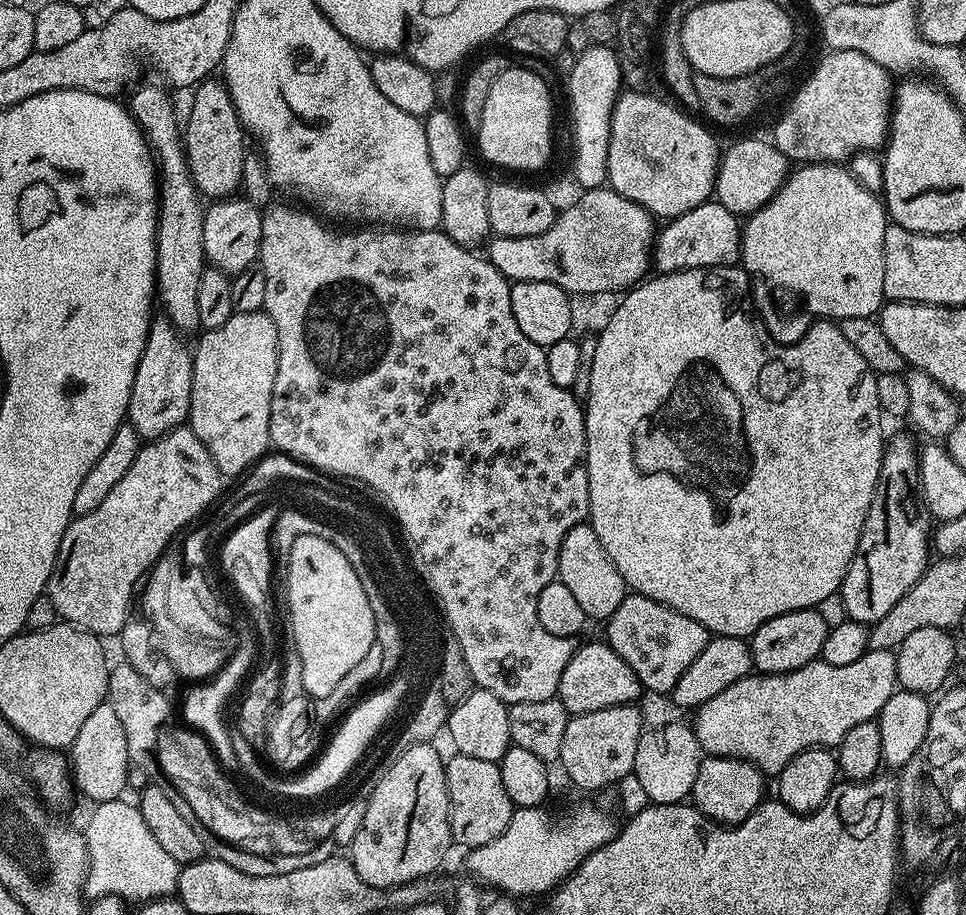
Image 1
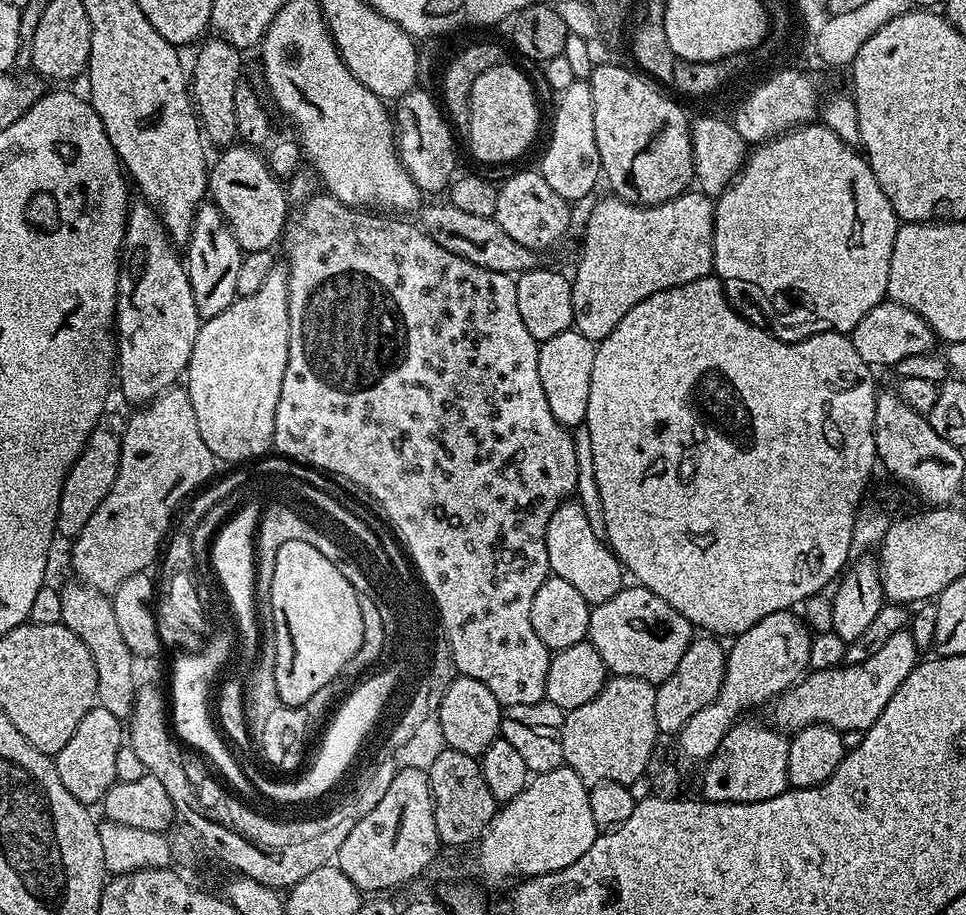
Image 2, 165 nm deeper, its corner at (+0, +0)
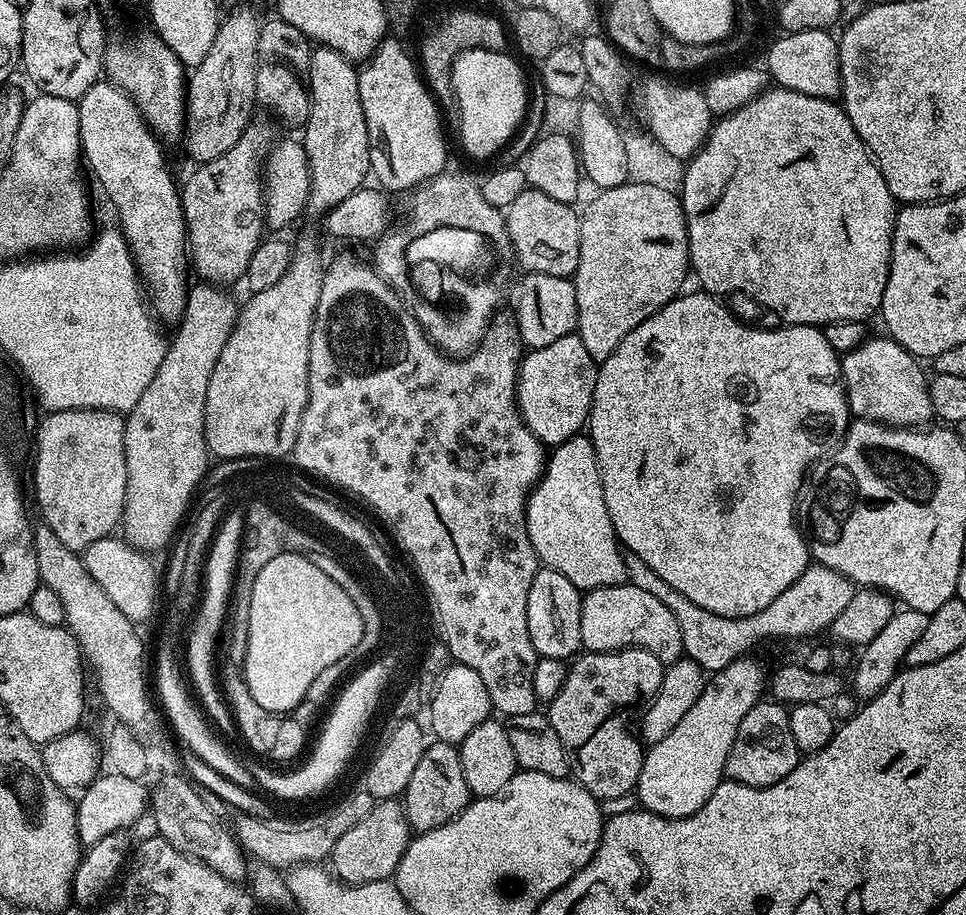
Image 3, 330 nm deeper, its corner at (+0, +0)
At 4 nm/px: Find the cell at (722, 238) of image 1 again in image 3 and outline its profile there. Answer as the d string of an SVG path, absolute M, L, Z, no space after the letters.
M627 182L613 188L605 188L595 193L597 196L588 204L588 209L580 212L580 237L578 238L578 266L574 283L576 286L576 301L578 302L578 318L576 319L576 332L582 338L582 343L586 346L586 351L590 353L590 358L598 362L603 362L610 358L610 354L646 318L650 318L662 306L666 306L677 296L681 295L684 279L690 276L690 261L688 259L688 231L686 230L686 218L684 217L684 207L680 205L679 195L670 190L662 190L661 187L635 184Z

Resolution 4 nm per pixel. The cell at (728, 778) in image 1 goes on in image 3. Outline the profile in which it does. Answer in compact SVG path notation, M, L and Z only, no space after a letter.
M761 702L754 705L750 714L742 718L742 726L738 726L738 734L734 738L734 746L730 746L730 754L726 758L724 775L727 779L737 780L746 786L765 788L790 774L794 766L802 759L800 747L794 742L794 734L790 734L789 709L779 702Z

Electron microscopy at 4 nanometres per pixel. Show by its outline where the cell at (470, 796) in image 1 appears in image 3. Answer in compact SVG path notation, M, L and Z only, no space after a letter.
M433 739L425 747L410 782L406 782L402 803L409 829L416 834L446 826L446 822L455 820L456 815L470 803L470 793L466 786L466 777L462 775L462 760L457 745Z

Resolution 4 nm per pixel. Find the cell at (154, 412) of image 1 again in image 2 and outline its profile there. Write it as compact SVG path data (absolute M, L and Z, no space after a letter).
M147 202L133 203L128 209L128 225L124 231L124 244L120 248L120 277L116 291L116 343L118 345L118 388L132 406L152 403L157 396L167 392L176 380L188 371L194 338L198 338L200 315L194 306L190 290L188 269L173 244L156 209Z

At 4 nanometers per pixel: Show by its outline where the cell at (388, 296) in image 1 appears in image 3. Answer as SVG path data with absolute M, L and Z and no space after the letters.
M348 256L338 257L332 265L329 263L322 282L322 294L318 294L314 326L310 330L308 401L306 410L302 410L298 434L290 456L291 459L296 459L296 464L302 471L361 496L388 523L389 530L396 535L396 540L404 547L405 554L412 559L412 564L416 567L415 575L427 599L441 611L440 636L448 648L449 657L455 663L470 666L470 670L478 670L482 683L486 686L486 694L490 694L493 709L497 713L501 712L501 717L511 718L518 714L530 714L538 708L532 677L538 657L534 642L530 642L530 630L526 622L526 602L530 594L530 582L534 582L538 571L538 561L534 546L530 546L524 521L524 507L528 504L528 495L532 492L533 484L537 484L544 474L546 448L524 425L524 421L520 419L520 411L516 408L516 374L520 371L522 356L520 328L511 315L499 316L489 323L488 331L484 333L476 351L463 358L446 356L429 340L404 301L376 273L371 263L359 264Z

